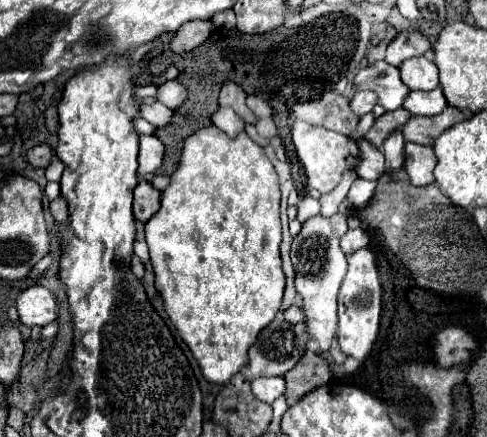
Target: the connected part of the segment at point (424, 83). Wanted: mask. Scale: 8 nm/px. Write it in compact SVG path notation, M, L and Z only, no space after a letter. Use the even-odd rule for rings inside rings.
M426 56L410 58L400 66L400 78L410 90L434 90L438 86L438 68Z

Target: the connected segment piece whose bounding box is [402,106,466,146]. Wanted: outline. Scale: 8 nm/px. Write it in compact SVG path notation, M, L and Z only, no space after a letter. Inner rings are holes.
M446 106L444 112L436 114L436 116L412 116L406 126L402 128L402 136L406 142L416 142L416 144L424 144L424 146L432 146L432 142L444 132L448 130L452 124L458 124L466 120L466 114L460 112L458 108Z

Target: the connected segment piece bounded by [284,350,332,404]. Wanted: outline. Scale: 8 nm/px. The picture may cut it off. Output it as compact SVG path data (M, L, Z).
M306 352L304 358L284 376L286 378L286 398L288 404L294 404L306 392L314 390L316 386L324 386L332 378L332 370L328 362L314 352Z

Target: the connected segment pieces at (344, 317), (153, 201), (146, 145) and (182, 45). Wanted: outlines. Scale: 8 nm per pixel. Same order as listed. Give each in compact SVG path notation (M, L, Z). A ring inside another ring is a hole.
M369 244L354 254L348 254L346 258L348 258L348 272L338 292L338 342L344 354L364 360L378 336L380 310L382 310L382 286L380 286L378 268L376 268L376 256L370 250ZM360 334L368 334L368 336L360 336Z
M140 180L134 188L134 218L148 222L160 208L160 192L148 180Z
M139 135L138 174L140 178L160 168L164 158L164 144L155 135Z
M192 20L186 22L178 28L174 40L170 42L174 52L186 52L190 48L196 48L198 44L202 44L210 32L214 30L214 24L210 20Z

